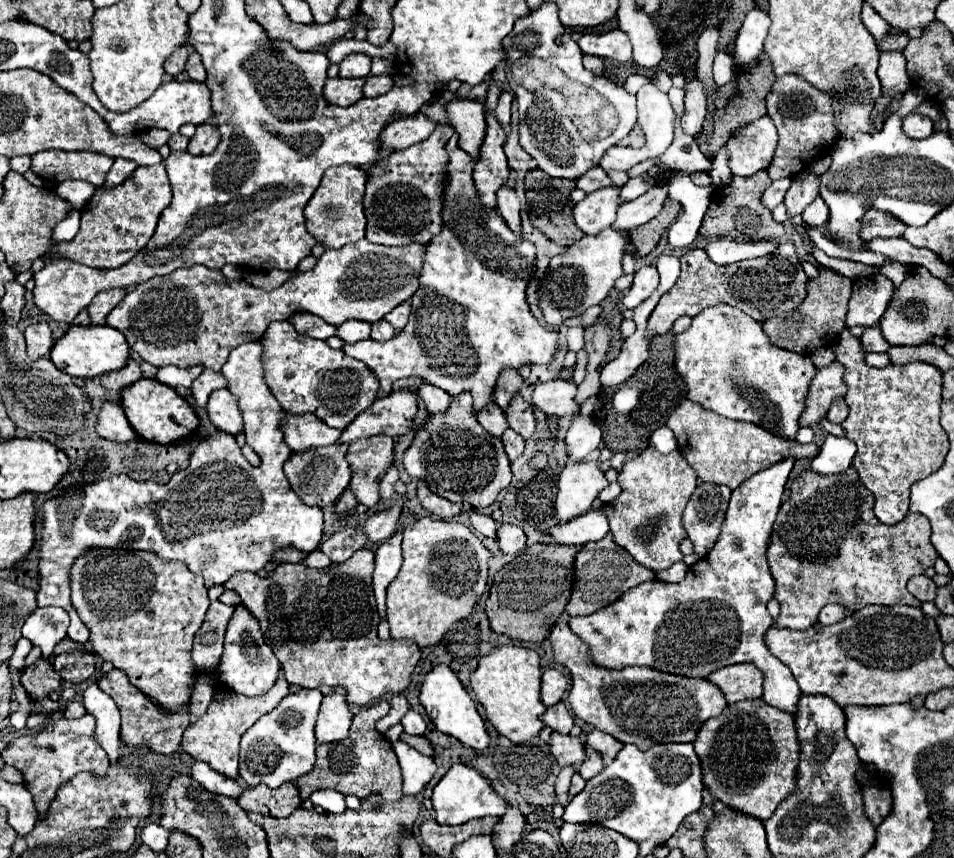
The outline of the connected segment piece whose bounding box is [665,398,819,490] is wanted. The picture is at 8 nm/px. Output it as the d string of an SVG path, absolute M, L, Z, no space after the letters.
M687 398L675 408L665 426L675 432L679 452L697 472L699 480L725 484L731 490L735 490L749 476L773 466L775 462L781 462L785 458L815 458L819 454L819 446L813 442L811 444L799 444L795 440L787 442L783 438L767 434L763 428L755 424L717 416L715 412Z

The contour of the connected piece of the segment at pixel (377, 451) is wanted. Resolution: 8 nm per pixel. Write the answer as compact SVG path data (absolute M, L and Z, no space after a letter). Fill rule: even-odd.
M379 434L349 444L347 462L353 472L349 490L355 494L359 504L373 508L381 494L379 484L387 470L393 466L393 438Z

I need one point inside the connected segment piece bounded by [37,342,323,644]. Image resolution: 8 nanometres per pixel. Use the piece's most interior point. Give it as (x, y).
(224, 515)

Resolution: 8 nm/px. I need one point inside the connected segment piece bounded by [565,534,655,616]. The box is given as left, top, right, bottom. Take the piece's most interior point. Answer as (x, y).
(603, 572)

